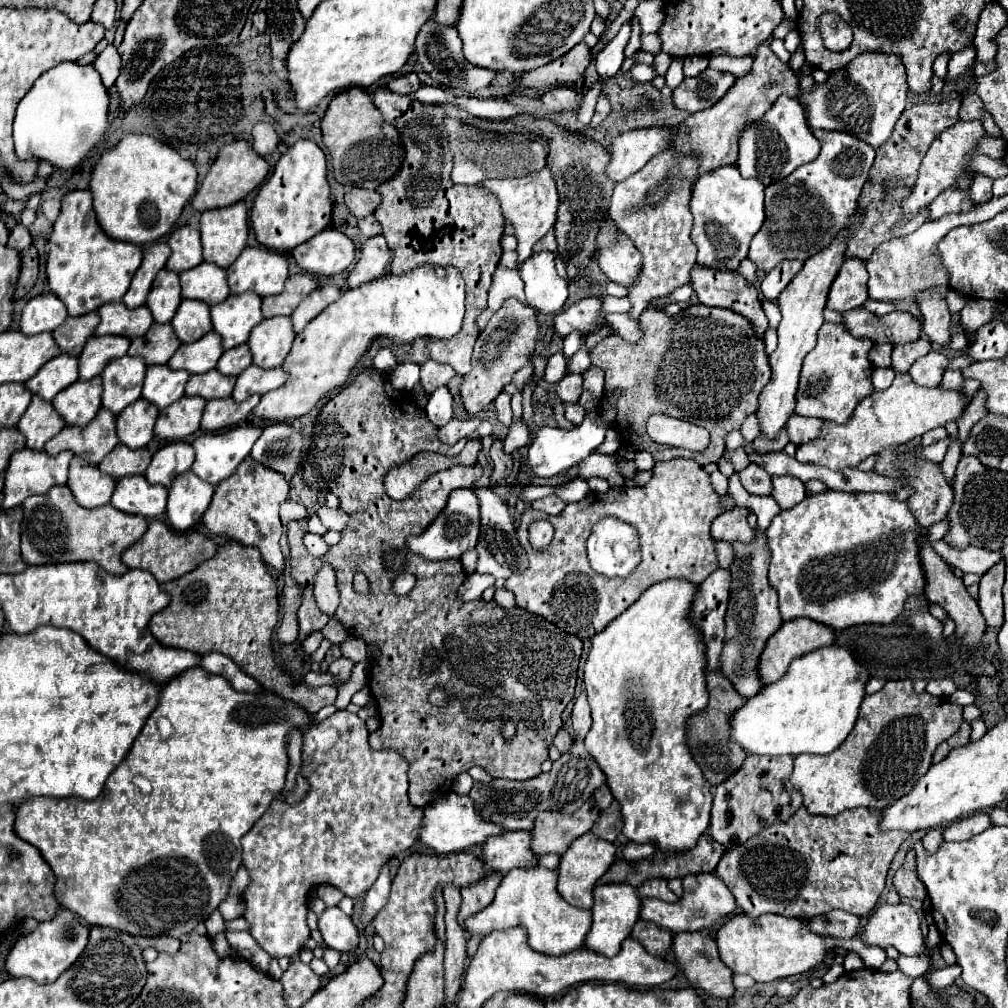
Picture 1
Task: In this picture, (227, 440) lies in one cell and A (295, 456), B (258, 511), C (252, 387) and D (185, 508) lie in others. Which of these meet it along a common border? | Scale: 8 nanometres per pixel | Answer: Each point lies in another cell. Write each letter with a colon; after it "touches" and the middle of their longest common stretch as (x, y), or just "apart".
A: touches (255, 442)
B: touches (234, 471)
C: apart
D: touches (201, 478)

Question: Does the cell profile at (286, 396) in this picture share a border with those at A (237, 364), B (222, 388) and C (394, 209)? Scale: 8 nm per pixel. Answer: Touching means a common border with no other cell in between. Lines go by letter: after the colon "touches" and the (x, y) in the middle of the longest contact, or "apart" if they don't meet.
A: apart
B: apart
C: touches (464, 303)

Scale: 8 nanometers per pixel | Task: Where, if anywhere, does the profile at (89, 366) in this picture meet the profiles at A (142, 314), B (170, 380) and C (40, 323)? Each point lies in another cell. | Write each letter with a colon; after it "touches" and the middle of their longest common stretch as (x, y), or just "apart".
A: touches (112, 334)
B: apart
C: apart

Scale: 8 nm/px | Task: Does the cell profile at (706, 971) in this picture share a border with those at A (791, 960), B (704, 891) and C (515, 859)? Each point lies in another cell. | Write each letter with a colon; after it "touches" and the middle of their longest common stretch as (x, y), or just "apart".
A: touches (720, 957)
B: touches (686, 931)
C: apart

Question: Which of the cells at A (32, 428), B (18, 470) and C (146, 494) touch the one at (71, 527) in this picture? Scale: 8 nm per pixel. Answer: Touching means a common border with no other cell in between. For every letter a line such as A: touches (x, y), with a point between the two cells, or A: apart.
A: apart
B: touches (42, 494)
C: touches (128, 513)

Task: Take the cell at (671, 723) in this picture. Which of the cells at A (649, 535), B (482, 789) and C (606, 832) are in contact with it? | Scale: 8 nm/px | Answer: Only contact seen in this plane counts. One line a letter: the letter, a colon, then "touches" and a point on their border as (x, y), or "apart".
A: touches (640, 596)
B: touches (586, 735)
C: touches (620, 813)

